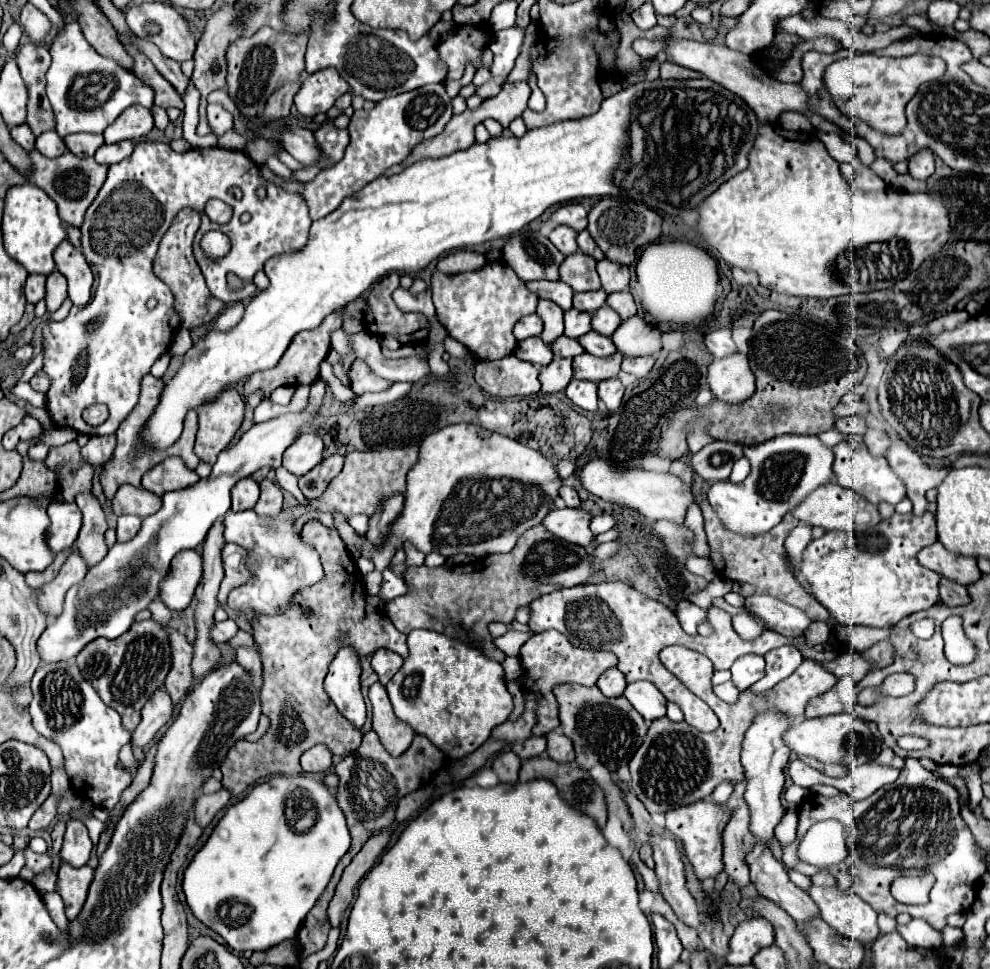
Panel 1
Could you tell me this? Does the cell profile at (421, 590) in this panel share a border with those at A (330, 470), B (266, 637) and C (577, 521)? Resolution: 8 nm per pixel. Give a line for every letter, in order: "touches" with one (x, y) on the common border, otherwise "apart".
A: apart
B: touches (394, 624)
C: touches (560, 537)

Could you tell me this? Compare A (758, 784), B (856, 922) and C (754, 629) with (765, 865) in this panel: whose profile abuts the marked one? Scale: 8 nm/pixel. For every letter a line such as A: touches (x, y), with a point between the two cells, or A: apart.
A: touches (762, 844)
B: touches (814, 902)
C: apart

